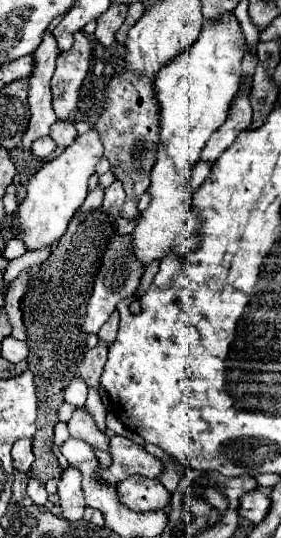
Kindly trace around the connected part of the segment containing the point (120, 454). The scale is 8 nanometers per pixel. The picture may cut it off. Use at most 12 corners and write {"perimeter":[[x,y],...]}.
{"perimeter":[[111,437],[109,469],[101,481],[119,483],[131,475],[157,479],[163,465],[129,437]]}

